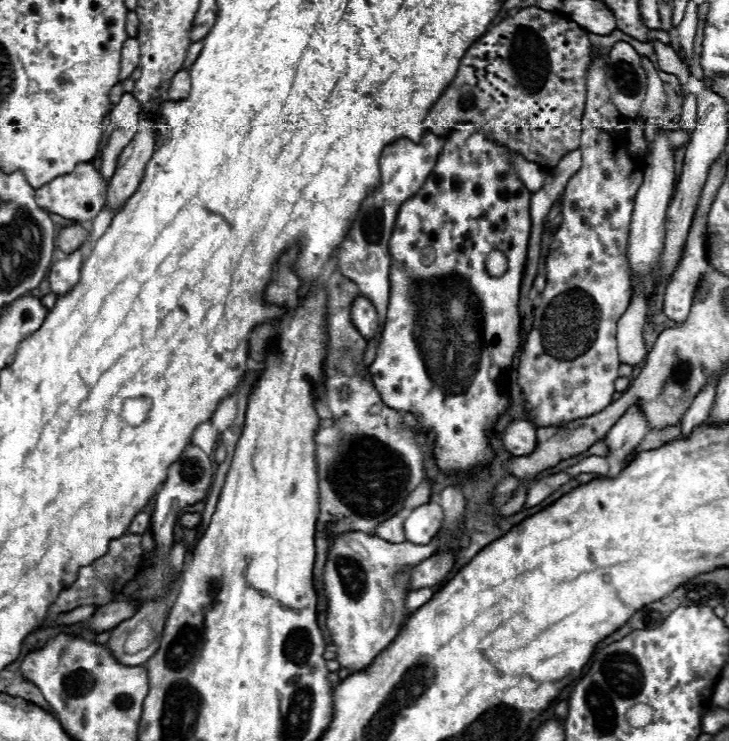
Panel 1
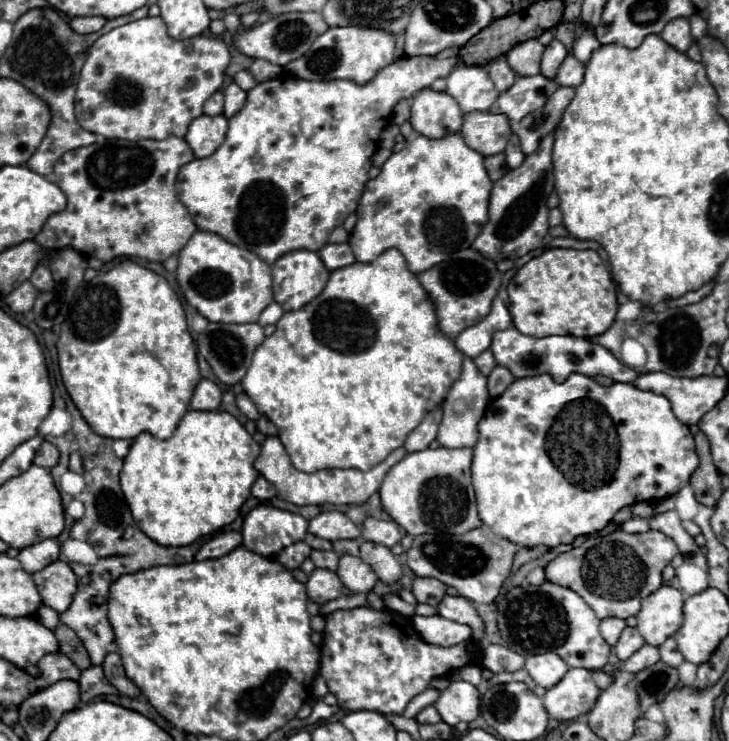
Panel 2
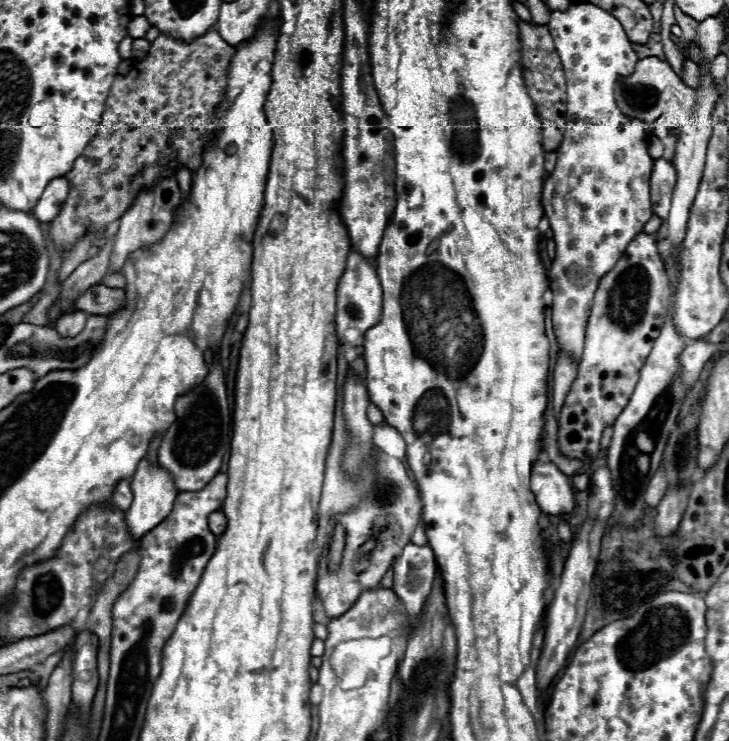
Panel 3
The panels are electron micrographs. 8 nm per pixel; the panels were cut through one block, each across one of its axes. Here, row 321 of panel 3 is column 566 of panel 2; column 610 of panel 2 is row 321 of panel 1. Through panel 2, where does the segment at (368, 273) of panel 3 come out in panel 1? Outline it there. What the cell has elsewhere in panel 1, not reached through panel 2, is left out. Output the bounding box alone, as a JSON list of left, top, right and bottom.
[352,296,378,340]

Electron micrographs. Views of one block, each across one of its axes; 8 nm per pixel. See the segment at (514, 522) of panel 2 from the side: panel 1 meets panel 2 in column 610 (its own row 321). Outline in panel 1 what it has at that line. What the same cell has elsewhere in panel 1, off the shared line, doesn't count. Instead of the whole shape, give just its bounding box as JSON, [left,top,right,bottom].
[370,126,530,474]

